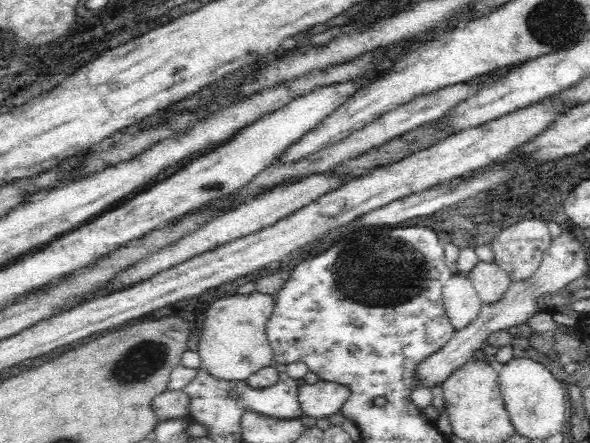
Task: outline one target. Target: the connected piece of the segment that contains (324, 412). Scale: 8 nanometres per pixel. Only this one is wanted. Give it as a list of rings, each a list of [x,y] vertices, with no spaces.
[[[309,378],[298,390],[303,416],[315,419],[329,418],[340,412],[345,402],[351,398],[349,387],[319,378]]]

